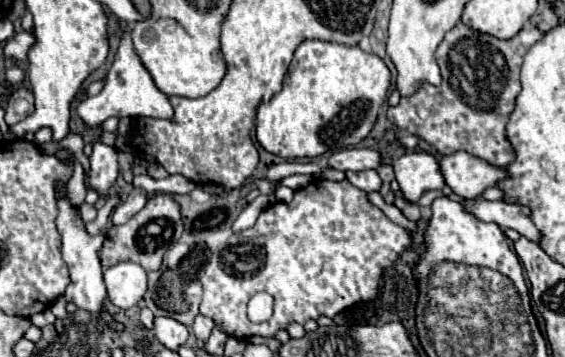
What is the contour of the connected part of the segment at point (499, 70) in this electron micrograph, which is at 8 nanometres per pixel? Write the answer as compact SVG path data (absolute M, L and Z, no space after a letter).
M458 23L444 35L442 43L436 49L436 61L442 71L442 85L434 87L434 85L424 83L412 97L400 99L398 107L388 109L390 123L400 127L400 131L404 133L422 137L440 155L452 155L456 151L466 151L478 159L488 161L490 165L504 167L506 163L510 163L510 159L514 159L514 151L510 151L510 143L506 143L506 119L510 111L514 109L516 97L520 93L520 79L518 79L520 65L522 65L526 51L542 37L544 37L544 31L540 31L534 25L530 25L530 29L524 27L512 39L496 39L492 35L474 31L464 23Z

